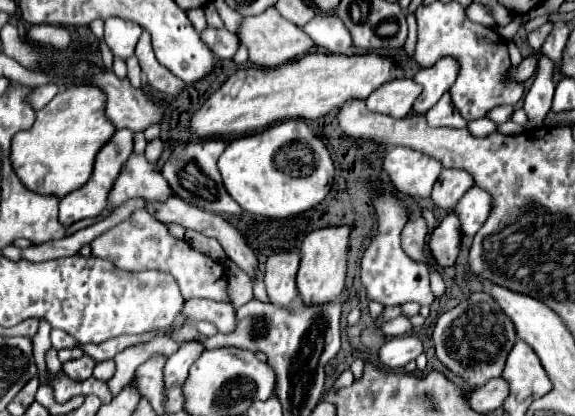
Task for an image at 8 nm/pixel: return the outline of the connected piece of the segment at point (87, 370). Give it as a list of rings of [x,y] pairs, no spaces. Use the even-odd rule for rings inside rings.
[[[83,356],[83,358],[77,358],[77,360],[67,360],[63,364],[63,370],[69,378],[75,378],[75,380],[85,380],[91,376],[93,372],[93,366],[95,362],[89,358],[89,356]]]

